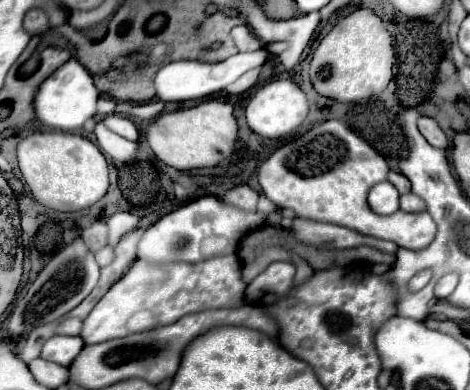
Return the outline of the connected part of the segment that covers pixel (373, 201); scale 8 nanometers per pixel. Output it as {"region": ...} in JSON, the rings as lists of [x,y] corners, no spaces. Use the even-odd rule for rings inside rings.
{"region":[[[384,181],[370,189],[368,203],[370,203],[370,209],[378,215],[392,215],[400,209],[400,193],[398,189],[394,189],[394,185]]]}

